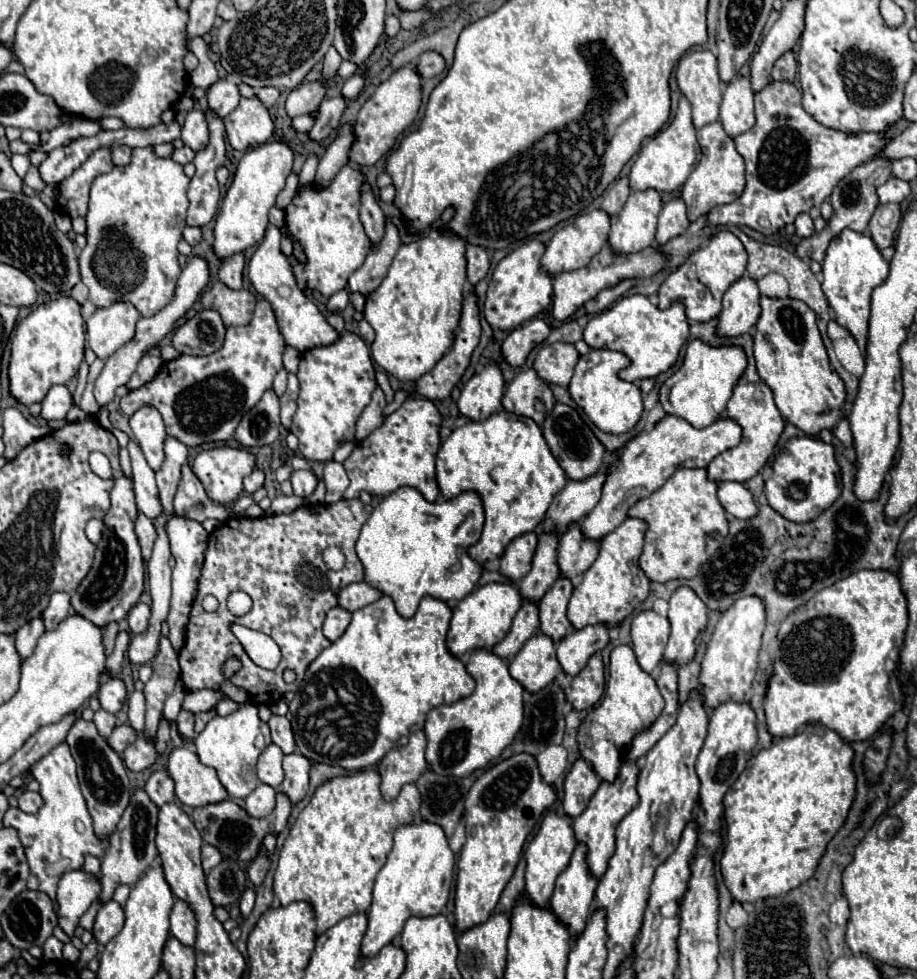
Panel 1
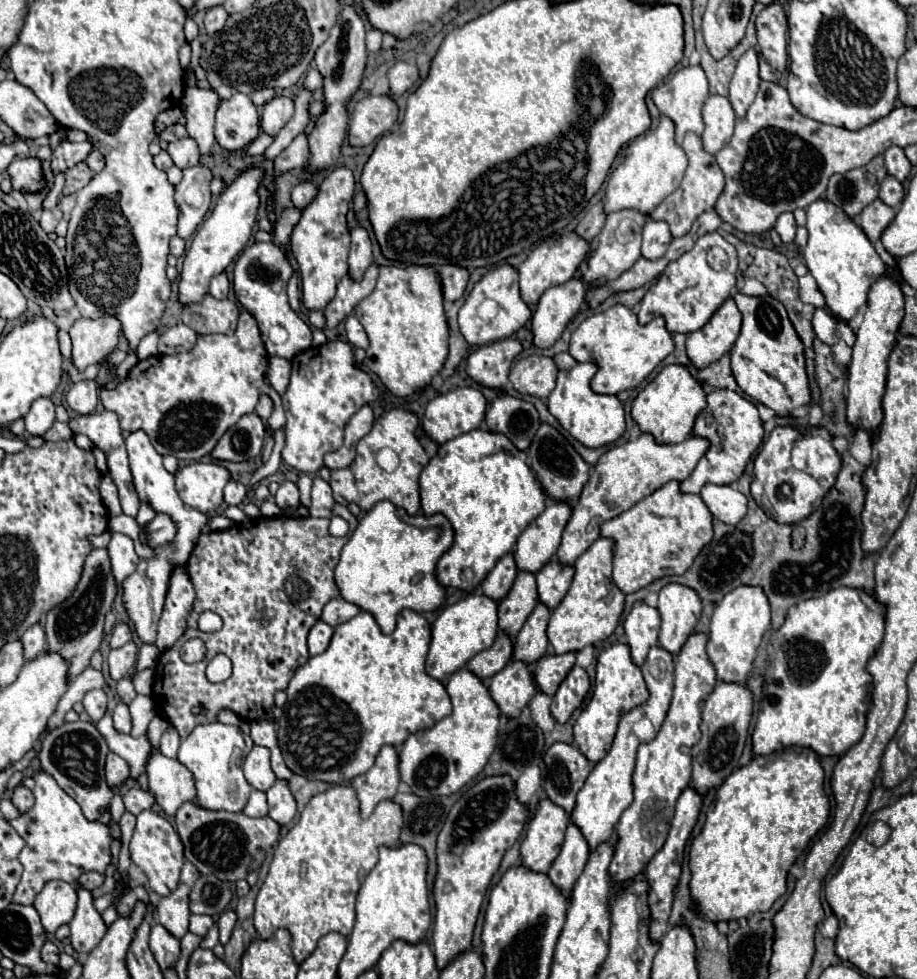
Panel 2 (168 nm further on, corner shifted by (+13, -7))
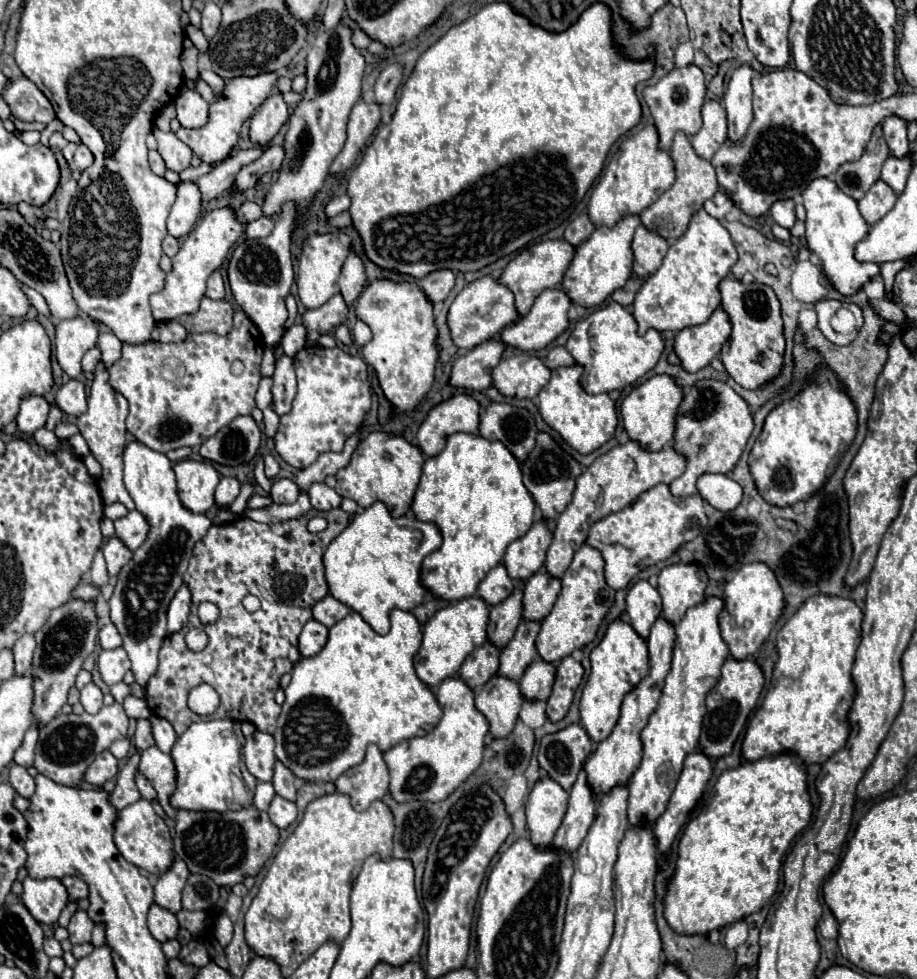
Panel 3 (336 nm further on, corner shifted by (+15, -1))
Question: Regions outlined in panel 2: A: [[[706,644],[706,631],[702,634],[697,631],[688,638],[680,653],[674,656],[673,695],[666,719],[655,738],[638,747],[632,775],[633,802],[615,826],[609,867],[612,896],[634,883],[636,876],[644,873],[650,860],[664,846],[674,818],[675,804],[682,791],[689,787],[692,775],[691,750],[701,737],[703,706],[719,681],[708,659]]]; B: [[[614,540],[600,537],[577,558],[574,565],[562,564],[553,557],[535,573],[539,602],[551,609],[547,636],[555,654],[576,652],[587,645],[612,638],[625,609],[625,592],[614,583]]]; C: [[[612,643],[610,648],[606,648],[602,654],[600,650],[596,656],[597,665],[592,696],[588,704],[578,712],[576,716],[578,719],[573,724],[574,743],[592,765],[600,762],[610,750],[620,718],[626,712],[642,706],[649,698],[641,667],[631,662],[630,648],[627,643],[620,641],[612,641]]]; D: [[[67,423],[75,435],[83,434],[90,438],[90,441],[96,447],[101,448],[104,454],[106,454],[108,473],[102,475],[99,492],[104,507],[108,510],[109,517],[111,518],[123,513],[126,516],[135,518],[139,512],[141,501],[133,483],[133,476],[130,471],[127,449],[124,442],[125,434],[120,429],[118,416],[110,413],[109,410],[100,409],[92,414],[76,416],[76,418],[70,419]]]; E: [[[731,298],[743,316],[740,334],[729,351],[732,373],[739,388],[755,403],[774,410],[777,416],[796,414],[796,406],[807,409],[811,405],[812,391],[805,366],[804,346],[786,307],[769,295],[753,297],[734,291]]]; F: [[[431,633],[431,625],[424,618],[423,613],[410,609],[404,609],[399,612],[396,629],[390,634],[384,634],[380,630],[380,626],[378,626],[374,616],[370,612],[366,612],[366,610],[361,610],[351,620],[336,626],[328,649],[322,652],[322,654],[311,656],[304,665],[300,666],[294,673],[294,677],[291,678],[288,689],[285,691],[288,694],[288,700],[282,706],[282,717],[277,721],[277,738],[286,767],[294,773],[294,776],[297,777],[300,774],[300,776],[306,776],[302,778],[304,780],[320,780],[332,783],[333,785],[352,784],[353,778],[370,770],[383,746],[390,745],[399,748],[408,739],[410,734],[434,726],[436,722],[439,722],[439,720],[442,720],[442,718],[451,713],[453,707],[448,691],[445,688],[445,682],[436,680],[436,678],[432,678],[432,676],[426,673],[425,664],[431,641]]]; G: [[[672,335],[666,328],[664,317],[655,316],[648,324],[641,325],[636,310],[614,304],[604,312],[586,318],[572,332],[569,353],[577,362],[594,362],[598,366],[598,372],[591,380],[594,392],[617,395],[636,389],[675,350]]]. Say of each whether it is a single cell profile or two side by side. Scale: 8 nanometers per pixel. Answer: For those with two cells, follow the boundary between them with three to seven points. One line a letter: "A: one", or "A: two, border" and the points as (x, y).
A: one
B: two, border (573, 565), (574, 573), (571, 584), (561, 600), (551, 609)
C: one
D: two, border (109, 472), (117, 488), (119, 504), (123, 512)
E: one
F: one
G: one

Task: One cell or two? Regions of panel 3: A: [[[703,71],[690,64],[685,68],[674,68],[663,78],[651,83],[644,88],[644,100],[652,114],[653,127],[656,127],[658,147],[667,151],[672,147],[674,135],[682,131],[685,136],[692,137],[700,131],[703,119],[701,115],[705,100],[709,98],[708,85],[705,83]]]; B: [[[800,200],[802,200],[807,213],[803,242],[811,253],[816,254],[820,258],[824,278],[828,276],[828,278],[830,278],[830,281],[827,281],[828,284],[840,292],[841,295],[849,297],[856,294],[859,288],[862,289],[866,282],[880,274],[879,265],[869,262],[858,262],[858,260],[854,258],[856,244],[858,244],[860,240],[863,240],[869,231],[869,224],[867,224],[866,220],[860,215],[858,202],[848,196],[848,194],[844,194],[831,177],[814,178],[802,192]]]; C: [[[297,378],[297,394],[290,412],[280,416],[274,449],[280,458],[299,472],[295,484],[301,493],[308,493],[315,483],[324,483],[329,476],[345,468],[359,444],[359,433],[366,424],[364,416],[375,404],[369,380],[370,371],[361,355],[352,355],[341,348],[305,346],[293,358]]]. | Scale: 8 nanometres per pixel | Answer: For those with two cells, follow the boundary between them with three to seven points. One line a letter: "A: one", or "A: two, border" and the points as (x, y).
A: one
B: one
C: two, border (358, 433), (356, 432), (348, 437), (340, 451), (324, 451), (310, 465), (299, 470)

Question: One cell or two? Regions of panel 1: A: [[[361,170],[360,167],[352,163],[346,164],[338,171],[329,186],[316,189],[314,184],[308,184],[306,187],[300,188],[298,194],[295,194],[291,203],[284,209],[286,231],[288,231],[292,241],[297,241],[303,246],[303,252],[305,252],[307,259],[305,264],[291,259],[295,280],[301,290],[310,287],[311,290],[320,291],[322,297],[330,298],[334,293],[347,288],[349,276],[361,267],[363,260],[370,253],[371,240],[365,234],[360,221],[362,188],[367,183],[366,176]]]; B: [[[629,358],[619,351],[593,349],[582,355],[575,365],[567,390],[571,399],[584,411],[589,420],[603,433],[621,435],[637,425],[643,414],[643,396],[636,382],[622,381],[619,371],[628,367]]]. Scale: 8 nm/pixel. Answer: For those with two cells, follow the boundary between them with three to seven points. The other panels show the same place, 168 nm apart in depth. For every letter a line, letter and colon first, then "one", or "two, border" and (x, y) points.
A: one
B: one

